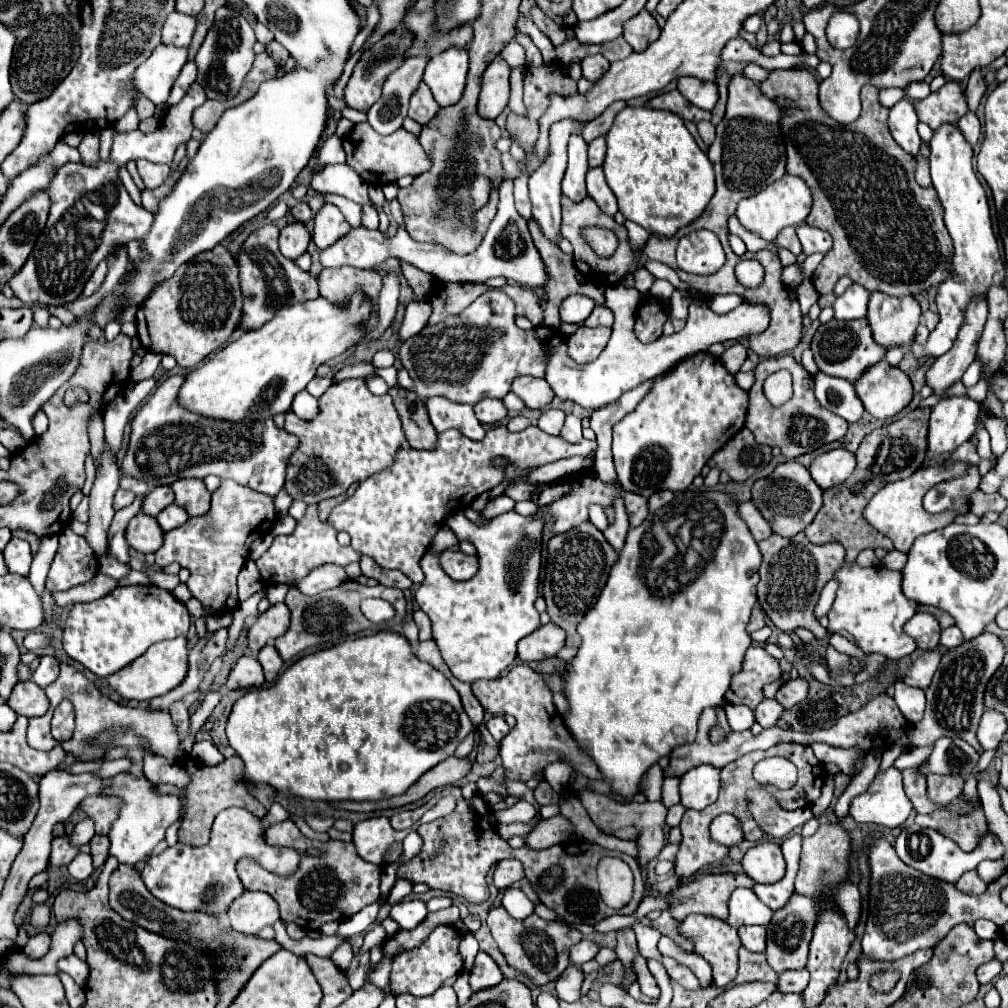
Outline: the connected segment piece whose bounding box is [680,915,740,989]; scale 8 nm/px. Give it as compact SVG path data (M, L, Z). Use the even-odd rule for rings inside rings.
M688 915L680 923L680 931L682 935L694 939L694 951L712 965L714 985L722 989L732 985L738 971L738 931L722 919L704 915Z

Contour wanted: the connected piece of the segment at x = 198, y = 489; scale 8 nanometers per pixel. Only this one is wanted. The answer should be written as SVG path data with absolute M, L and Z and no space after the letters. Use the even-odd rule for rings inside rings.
M202 479L174 481L172 489L176 493L176 505L186 509L190 515L204 515L210 509L210 493Z

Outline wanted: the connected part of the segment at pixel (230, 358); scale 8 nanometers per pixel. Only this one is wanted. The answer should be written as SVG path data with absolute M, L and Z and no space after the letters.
M360 293L352 295L346 309L334 307L324 297L282 307L280 313L276 313L274 319L268 321L262 329L244 333L240 339L232 341L214 357L210 357L204 365L192 369L184 377L184 385L178 391L178 405L192 413L200 413L200 417L212 417L216 421L266 421L278 413L286 413L292 405L294 395L312 381L316 369L322 363L342 355L348 347L360 341L362 335L358 331L358 325L362 327L366 323L368 313L370 303Z

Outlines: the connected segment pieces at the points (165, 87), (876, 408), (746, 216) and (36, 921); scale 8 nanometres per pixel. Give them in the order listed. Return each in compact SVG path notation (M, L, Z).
M160 43L152 51L152 55L136 69L134 73L136 91L152 99L154 103L164 103L186 61L188 61L186 47Z
M878 361L854 383L864 409L876 419L890 419L912 399L912 383L898 367Z
M784 175L772 187L766 187L764 193L758 193L754 197L748 197L748 199L740 201L736 217L738 217L738 221L742 223L744 229L748 229L750 233L762 237L768 243L774 243L774 239L778 237L778 233L784 227L800 225L808 217L810 205L812 205L810 197L812 197L812 193L810 193L804 179L794 177L794 175Z
M36 904L32 908L30 924L35 927L46 927L49 924L51 909L46 904Z

